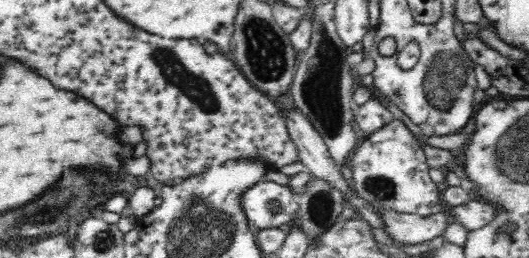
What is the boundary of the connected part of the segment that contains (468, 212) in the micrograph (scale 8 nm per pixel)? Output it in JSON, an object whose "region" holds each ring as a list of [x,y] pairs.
{"region":[[[471,200],[445,210],[449,223],[458,223],[467,233],[481,229],[495,217],[495,206],[485,200]]]}

